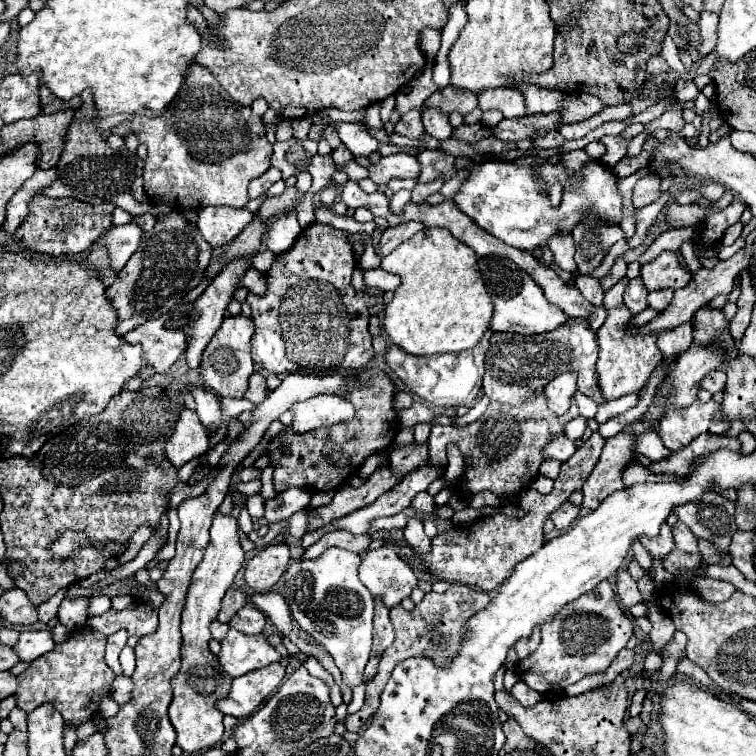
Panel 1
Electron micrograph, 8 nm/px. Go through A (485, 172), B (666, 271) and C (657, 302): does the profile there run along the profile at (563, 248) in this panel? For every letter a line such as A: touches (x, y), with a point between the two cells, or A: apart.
A: touches (558, 233)
B: apart
C: apart

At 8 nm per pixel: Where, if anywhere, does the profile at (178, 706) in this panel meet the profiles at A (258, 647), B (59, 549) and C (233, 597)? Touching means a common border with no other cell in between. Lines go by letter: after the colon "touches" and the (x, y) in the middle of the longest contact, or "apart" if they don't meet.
A: touches (222, 668)
B: apart
C: touches (220, 602)

